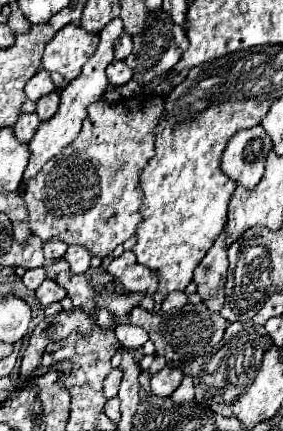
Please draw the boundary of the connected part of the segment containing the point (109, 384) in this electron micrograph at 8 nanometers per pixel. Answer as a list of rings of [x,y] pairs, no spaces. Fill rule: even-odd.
[[[116,366],[116,368],[112,368],[112,372],[104,380],[104,396],[106,398],[114,398],[118,394],[120,380],[122,380],[122,368]]]

